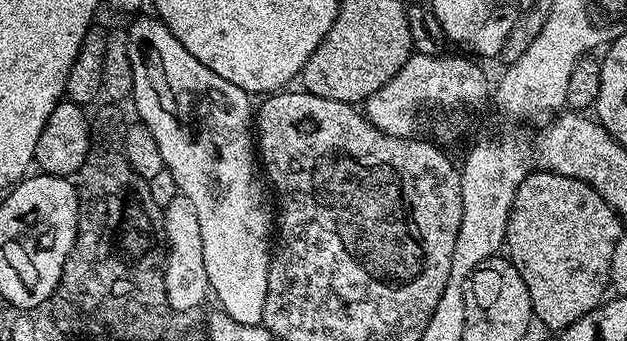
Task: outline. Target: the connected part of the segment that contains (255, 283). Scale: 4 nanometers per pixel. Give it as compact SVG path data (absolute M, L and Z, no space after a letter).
M136 16L136 21L125 29L133 67L131 97L139 112L138 120L149 127L153 139L157 139L164 166L173 179L177 179L182 197L189 199L197 211L197 219L201 223L201 247L205 247L207 283L213 297L219 300L216 301L218 308L237 319L237 323L262 325L273 252L273 201L257 164L257 149L253 144L252 98L241 87L229 83L229 79L221 79L221 75L209 71L205 63L197 63L197 59L181 47L173 31L169 31L158 16L150 16Z

